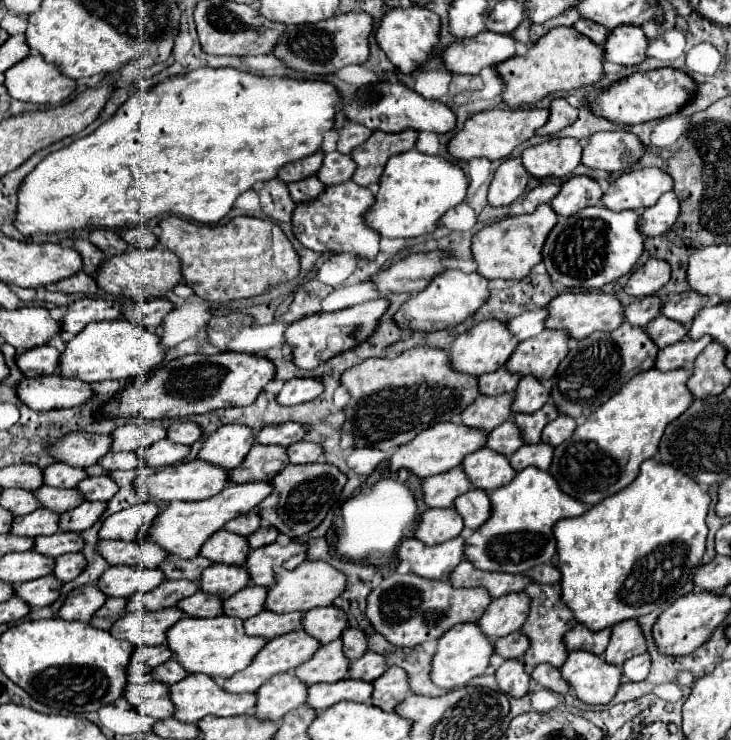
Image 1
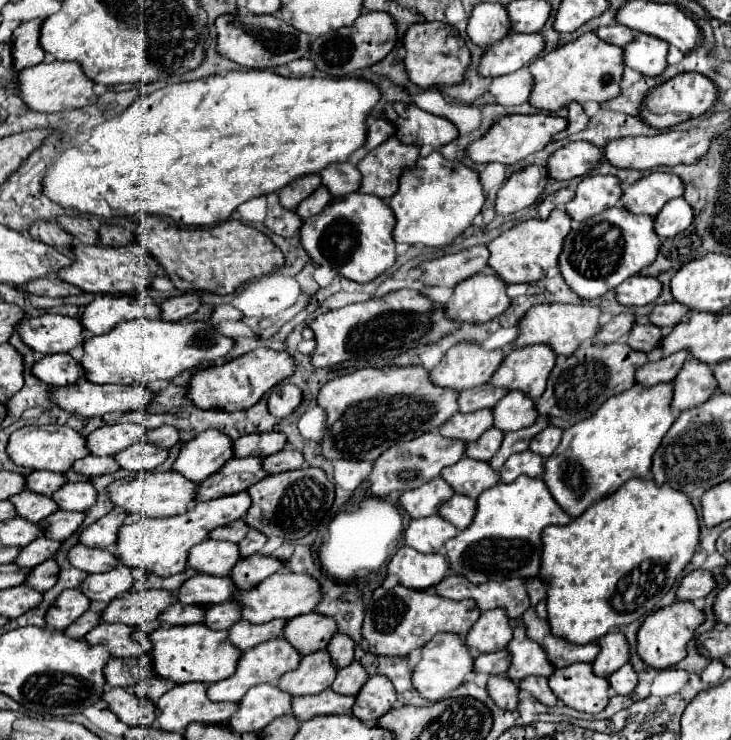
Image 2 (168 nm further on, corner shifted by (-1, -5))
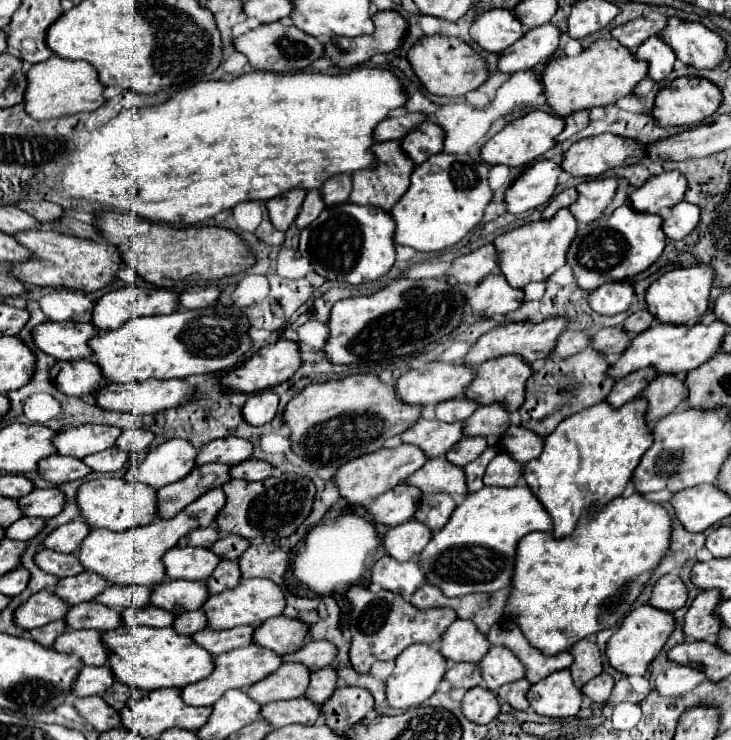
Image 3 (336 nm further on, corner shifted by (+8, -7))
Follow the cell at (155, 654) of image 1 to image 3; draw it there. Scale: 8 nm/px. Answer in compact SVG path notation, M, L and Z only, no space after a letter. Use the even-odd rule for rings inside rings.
M104 665L104 667L84 667L78 673L74 695L78 695L78 697L102 695L104 689L112 687L112 683L114 683L114 677L112 677L112 669L108 669L108 665Z

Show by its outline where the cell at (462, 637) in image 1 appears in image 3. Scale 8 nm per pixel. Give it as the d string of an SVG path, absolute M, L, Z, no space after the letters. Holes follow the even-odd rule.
M416 643L412 647L404 649L396 657L396 669L386 681L388 703L392 707L398 707L398 709L408 709L408 707L422 705L426 699L430 699L436 693L436 689L438 689L440 681L444 679L446 671L448 671L448 659L444 659L444 655L438 649L434 649L432 645Z

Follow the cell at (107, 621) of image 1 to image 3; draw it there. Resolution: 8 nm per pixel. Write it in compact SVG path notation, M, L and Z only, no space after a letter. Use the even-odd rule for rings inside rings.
M60 619L60 621L52 621L52 623L48 623L48 625L40 627L40 629L32 629L30 635L32 635L34 641L38 641L38 643L42 643L46 647L52 647L56 637L60 637L66 631L68 631L68 625L66 625L66 621Z

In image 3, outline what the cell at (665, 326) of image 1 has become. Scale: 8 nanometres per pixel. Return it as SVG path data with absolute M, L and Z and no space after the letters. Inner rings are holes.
M604 327L596 335L592 335L592 347L604 353L608 359L620 357L630 343L632 343L632 335L628 335L626 329L622 327Z

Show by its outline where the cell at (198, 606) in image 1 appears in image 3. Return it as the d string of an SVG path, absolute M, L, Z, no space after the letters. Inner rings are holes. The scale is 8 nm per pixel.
M146 605L140 609L126 609L122 617L126 625L148 625L148 627L170 627L176 619L174 613L168 613L154 605Z

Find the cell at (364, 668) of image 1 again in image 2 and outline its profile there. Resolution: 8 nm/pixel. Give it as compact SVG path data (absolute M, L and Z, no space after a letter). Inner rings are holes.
M353 661L347 667L343 667L343 669L337 671L337 677L335 677L331 689L337 691L337 693L341 693L341 695L353 695L355 697L359 693L359 689L363 687L363 683L367 681L367 677L369 675L361 667L361 663Z

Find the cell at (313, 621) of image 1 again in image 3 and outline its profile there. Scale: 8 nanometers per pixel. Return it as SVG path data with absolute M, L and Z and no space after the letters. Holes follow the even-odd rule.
M286 615L272 617L256 627L254 643L272 649L278 655L290 655L302 649L310 641L310 625L300 619L290 619Z

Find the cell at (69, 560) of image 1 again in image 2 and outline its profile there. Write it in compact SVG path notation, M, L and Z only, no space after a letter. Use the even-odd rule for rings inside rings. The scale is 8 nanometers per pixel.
M47 559L45 563L31 569L31 573L25 579L25 585L43 593L43 591L53 587L53 583L57 581L57 575L59 575L59 567L57 567L55 559Z

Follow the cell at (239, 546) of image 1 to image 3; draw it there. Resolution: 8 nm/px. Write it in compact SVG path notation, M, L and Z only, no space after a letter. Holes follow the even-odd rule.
M176 547L164 553L166 575L170 579L204 581L212 575L220 557L204 547Z

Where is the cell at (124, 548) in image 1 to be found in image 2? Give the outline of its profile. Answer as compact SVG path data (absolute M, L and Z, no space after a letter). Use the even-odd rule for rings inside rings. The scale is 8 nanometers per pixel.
M75 545L67 553L67 559L73 567L85 573L103 573L117 567L117 557L107 549L91 549L85 545Z

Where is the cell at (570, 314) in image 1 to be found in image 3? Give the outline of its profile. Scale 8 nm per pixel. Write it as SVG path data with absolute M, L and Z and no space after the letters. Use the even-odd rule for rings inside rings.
M548 317L546 321L542 323L530 323L530 321L520 321L520 323L506 323L506 325L500 325L492 331L488 331L486 335L482 335L474 345L472 349L468 351L468 355L464 357L464 361L472 367L488 361L488 359L496 359L500 355L520 355L524 357L524 361L528 363L534 363L538 359L546 359L550 357L550 353L554 351L556 343L558 343L558 337L566 331L568 327L568 319L566 317Z

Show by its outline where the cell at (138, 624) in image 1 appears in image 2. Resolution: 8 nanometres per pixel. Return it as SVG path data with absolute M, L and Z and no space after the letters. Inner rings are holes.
M99 623L93 631L89 631L89 635L85 635L85 639L91 645L107 645L111 657L139 657L143 655L143 647L131 637L133 631L137 631L137 627L121 623Z

